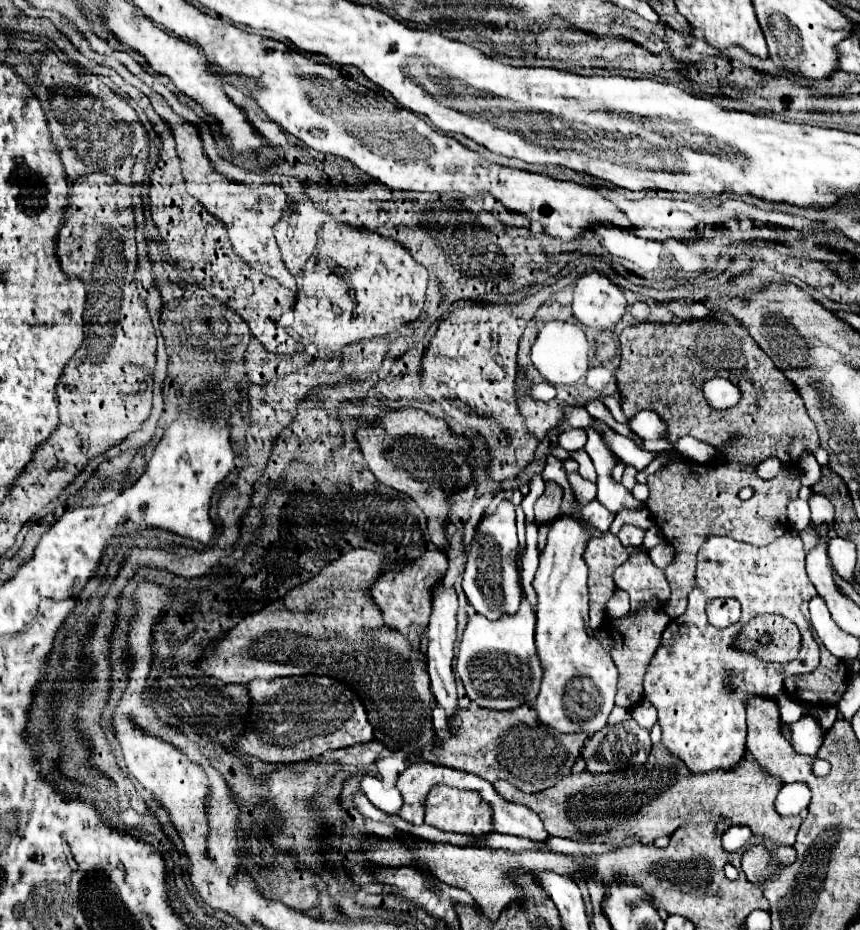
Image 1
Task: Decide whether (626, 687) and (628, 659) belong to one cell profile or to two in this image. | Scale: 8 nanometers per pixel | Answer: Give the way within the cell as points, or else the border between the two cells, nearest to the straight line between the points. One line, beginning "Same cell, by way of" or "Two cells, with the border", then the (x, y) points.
Same cell, by way of (631, 674)

